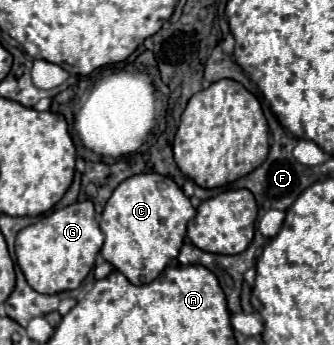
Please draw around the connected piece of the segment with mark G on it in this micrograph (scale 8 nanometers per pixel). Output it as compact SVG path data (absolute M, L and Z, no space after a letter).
M76 201L62 209L40 217L34 225L18 231L16 259L28 281L28 285L46 295L78 289L96 263L96 255L102 247L102 231L94 217L92 201Z

